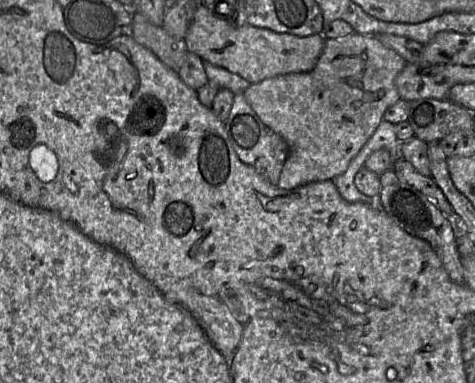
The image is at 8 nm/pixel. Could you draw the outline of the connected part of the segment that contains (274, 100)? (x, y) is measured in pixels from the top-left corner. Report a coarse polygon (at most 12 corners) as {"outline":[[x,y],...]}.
{"outline":[[376,36],[245,100],[288,146],[277,186],[344,173],[400,99]]}

